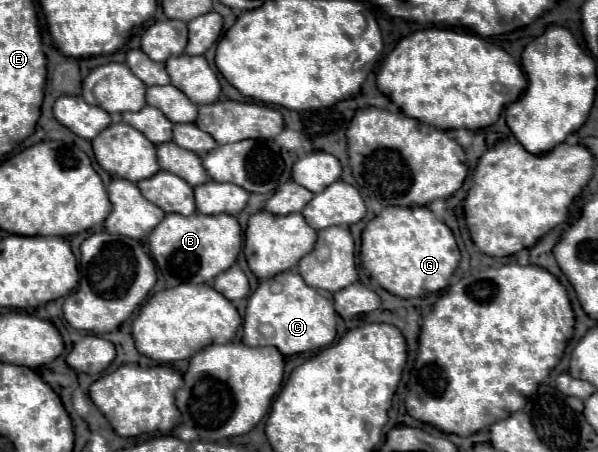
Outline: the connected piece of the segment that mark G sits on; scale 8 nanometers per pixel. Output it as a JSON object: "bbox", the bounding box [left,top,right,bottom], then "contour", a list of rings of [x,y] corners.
{"bbox":[360,206,460,298],"contour":[[[388,206],[364,228],[360,260],[390,294],[412,298],[444,290],[460,262],[460,250],[452,230],[426,206]]]}

